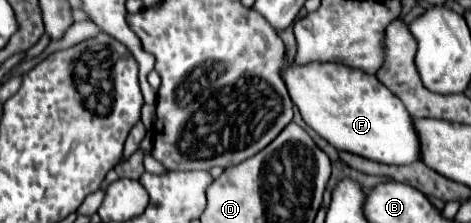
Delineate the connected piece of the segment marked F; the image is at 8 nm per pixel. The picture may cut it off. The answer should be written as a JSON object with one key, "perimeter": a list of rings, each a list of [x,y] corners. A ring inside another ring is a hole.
{"perimeter":[[[293,62],[281,68],[281,76],[303,120],[337,150],[397,166],[419,160],[421,144],[413,128],[413,118],[401,100],[387,92],[375,76],[335,62]]]}

